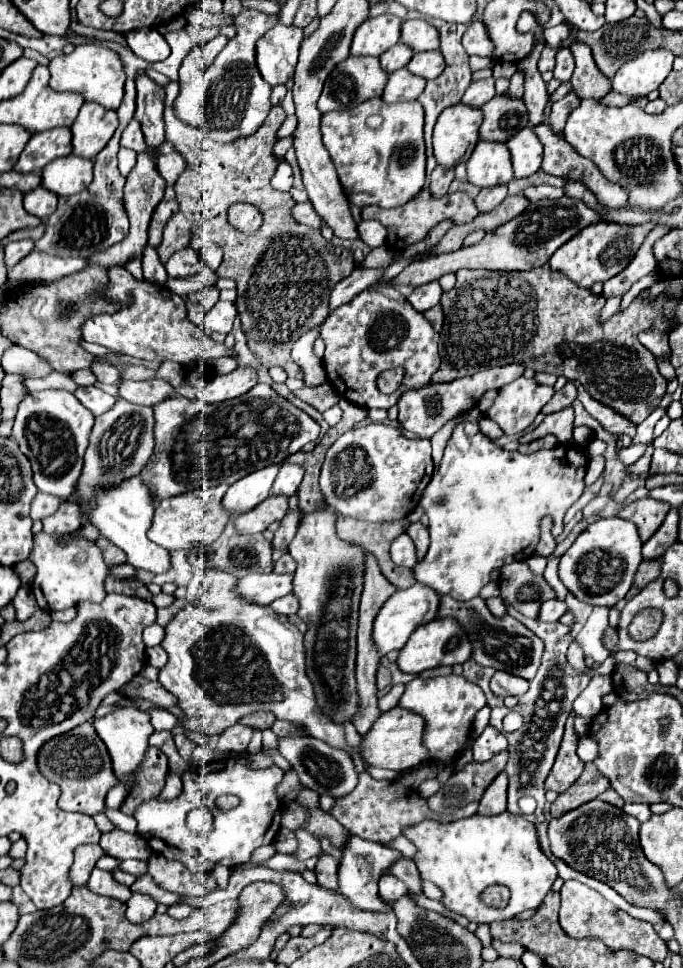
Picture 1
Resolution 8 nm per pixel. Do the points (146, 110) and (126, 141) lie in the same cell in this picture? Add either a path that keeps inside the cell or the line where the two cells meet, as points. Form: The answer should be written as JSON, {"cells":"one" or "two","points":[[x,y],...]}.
{"cells":"two","points":[[134,118],[141,124],[141,129],[145,141],[147,142],[147,145],[150,148],[152,148],[153,151]]}

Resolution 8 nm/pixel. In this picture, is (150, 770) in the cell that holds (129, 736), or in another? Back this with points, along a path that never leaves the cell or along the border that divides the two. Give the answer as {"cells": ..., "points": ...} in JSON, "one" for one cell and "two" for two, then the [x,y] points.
{"cells":"two","points":[[120,809],[121,805],[124,804],[125,797],[128,797],[132,790],[132,784],[135,783],[135,772],[143,764],[145,751],[150,746]]}

